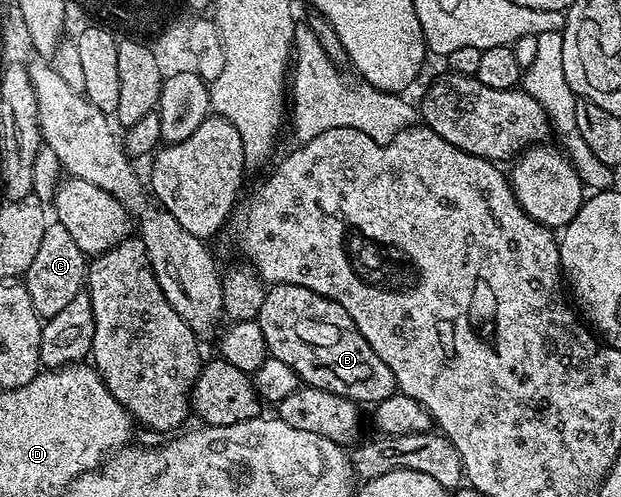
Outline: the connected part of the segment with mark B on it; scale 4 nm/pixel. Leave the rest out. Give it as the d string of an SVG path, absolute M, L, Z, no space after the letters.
M271 285L266 288L263 307L259 307L257 325L263 331L263 339L269 348L269 356L287 363L291 371L295 371L298 382L310 385L323 391L331 391L335 395L343 395L358 403L376 403L387 399L397 389L395 379L391 375L391 367L375 355L371 343L363 339L359 327L343 311L339 303L298 285Z

